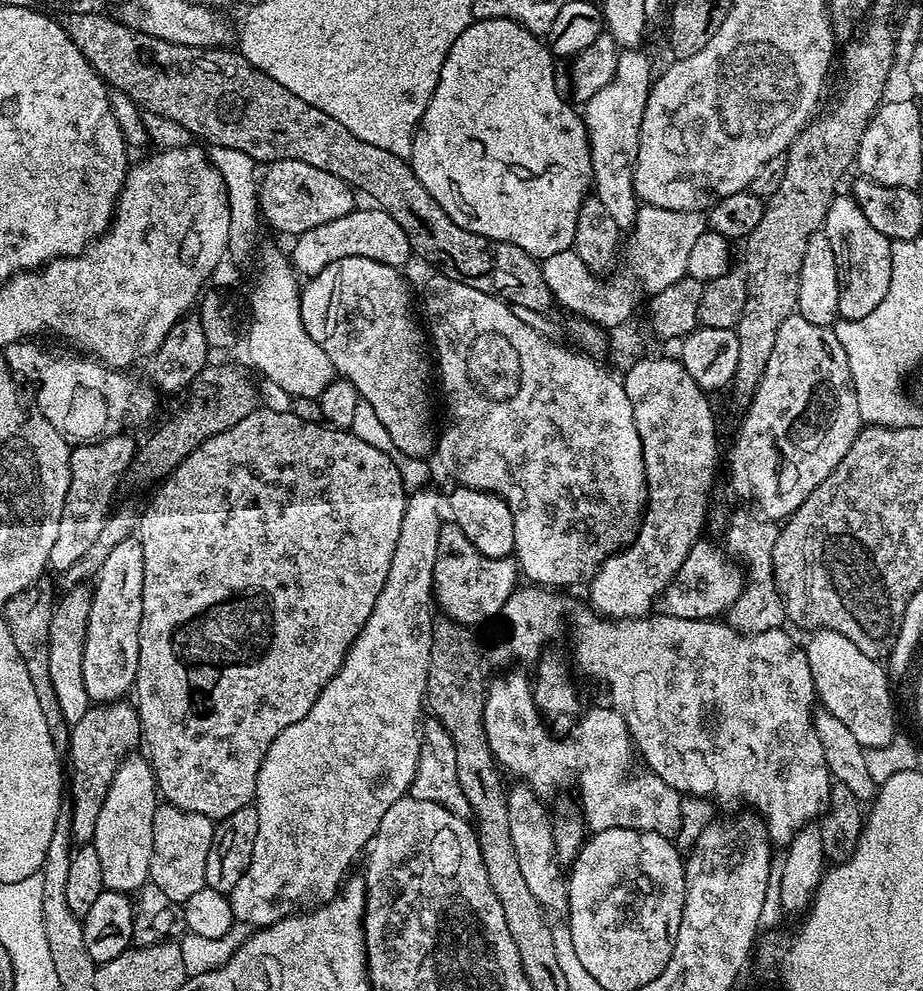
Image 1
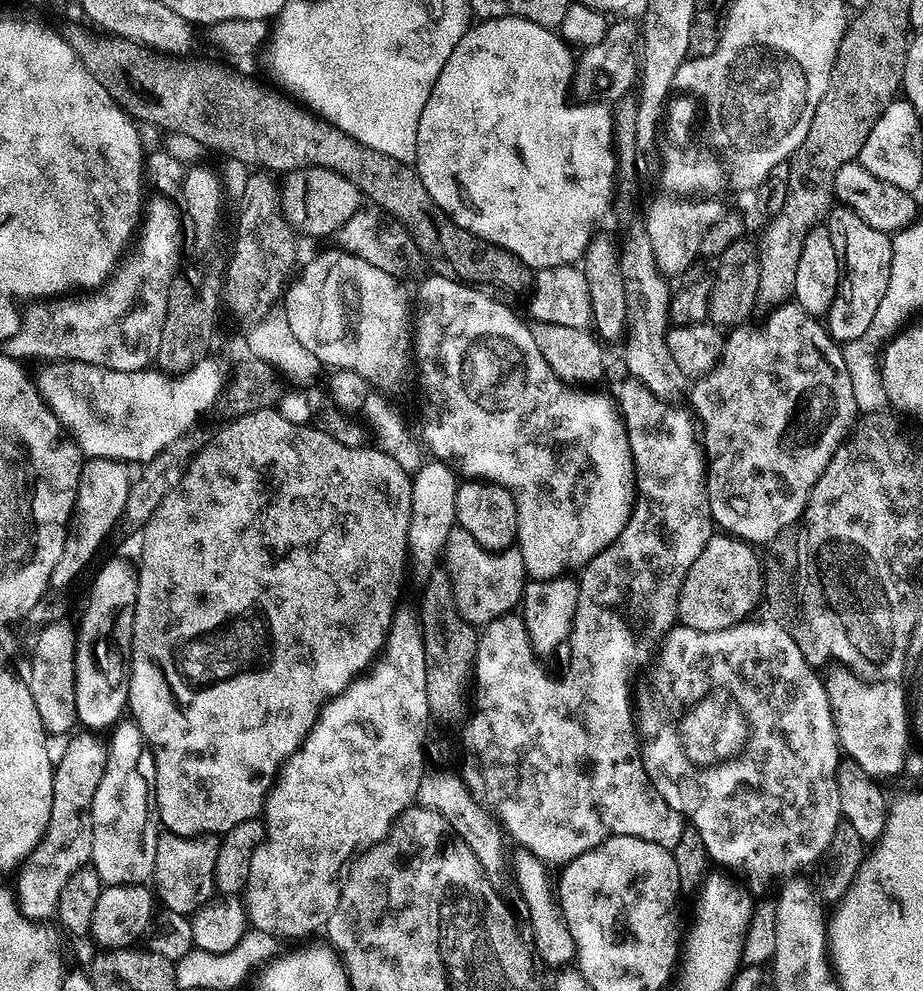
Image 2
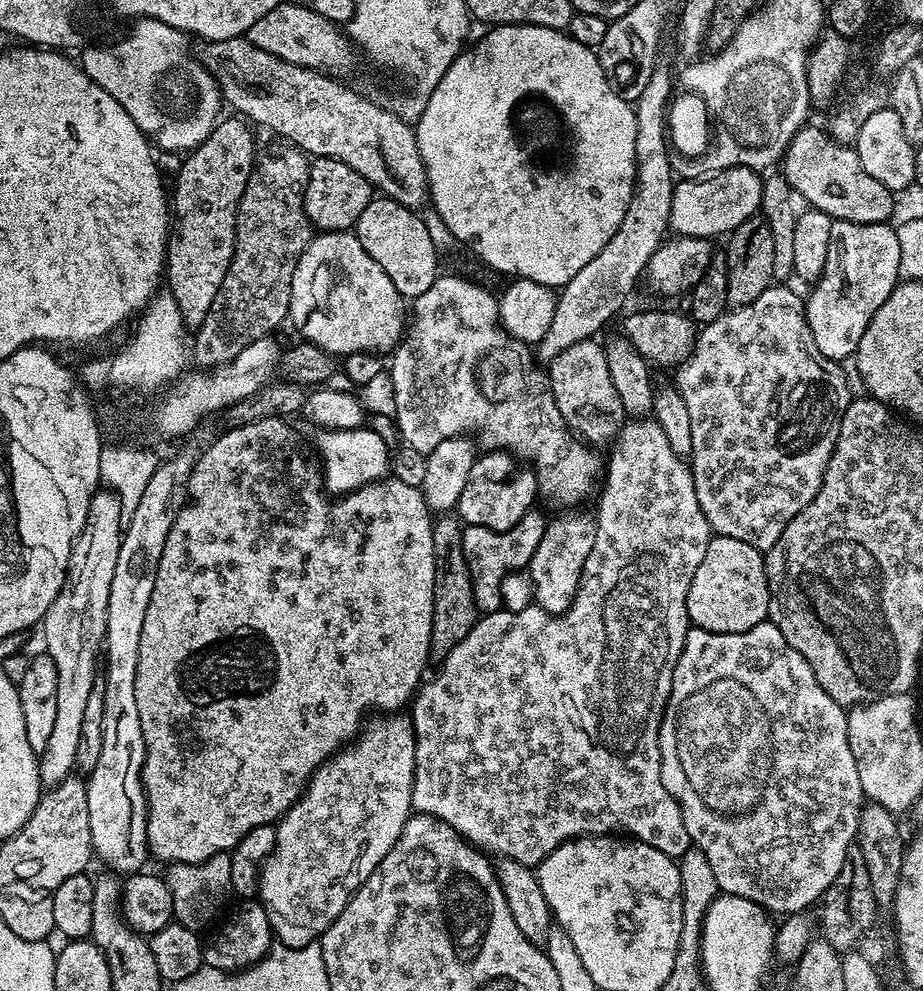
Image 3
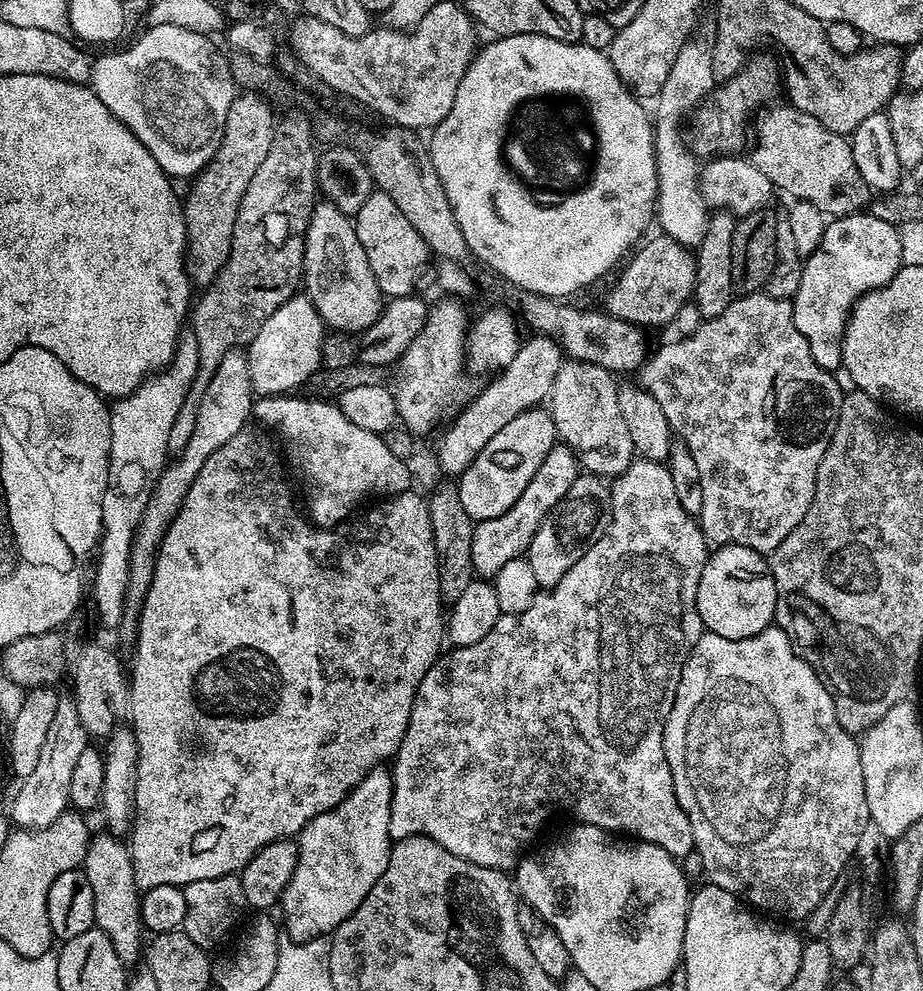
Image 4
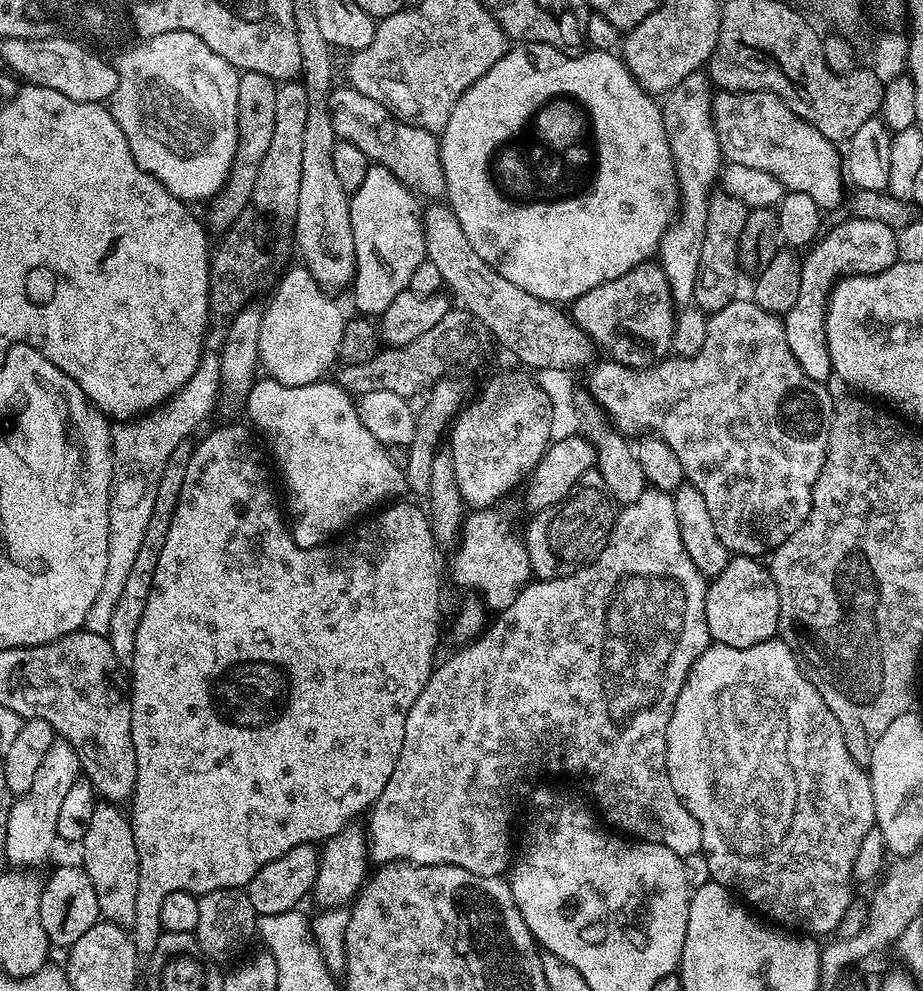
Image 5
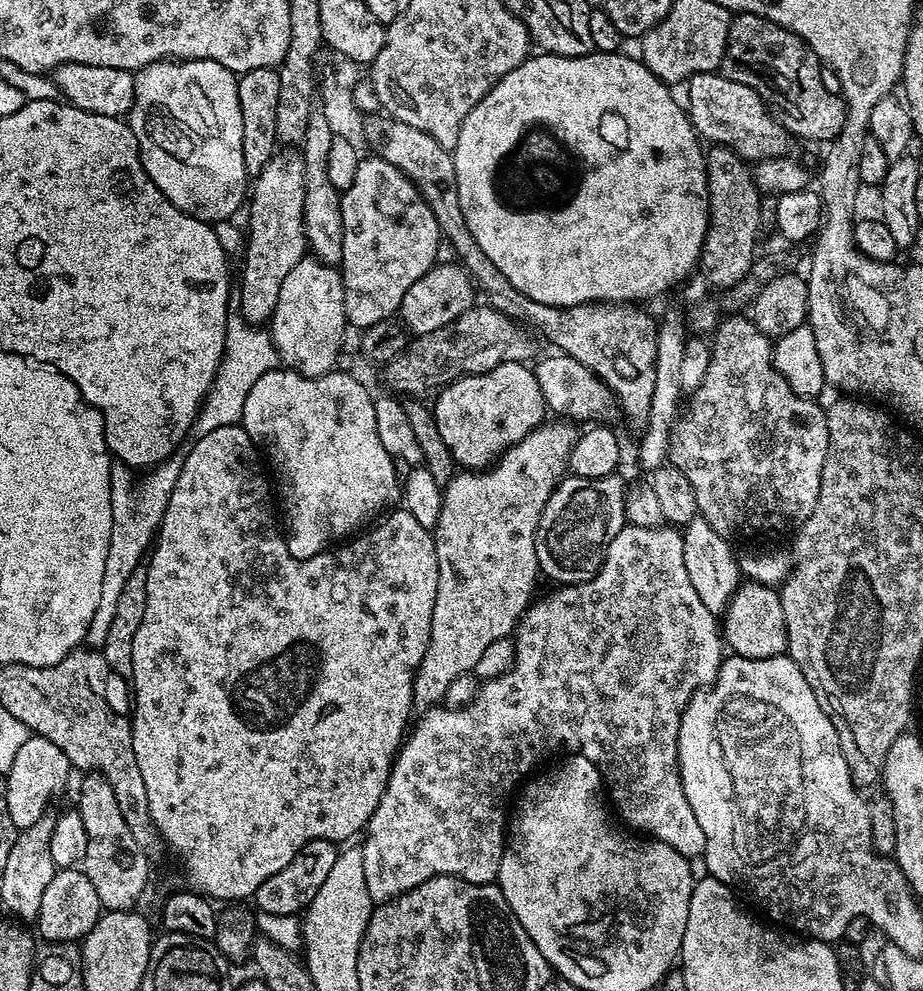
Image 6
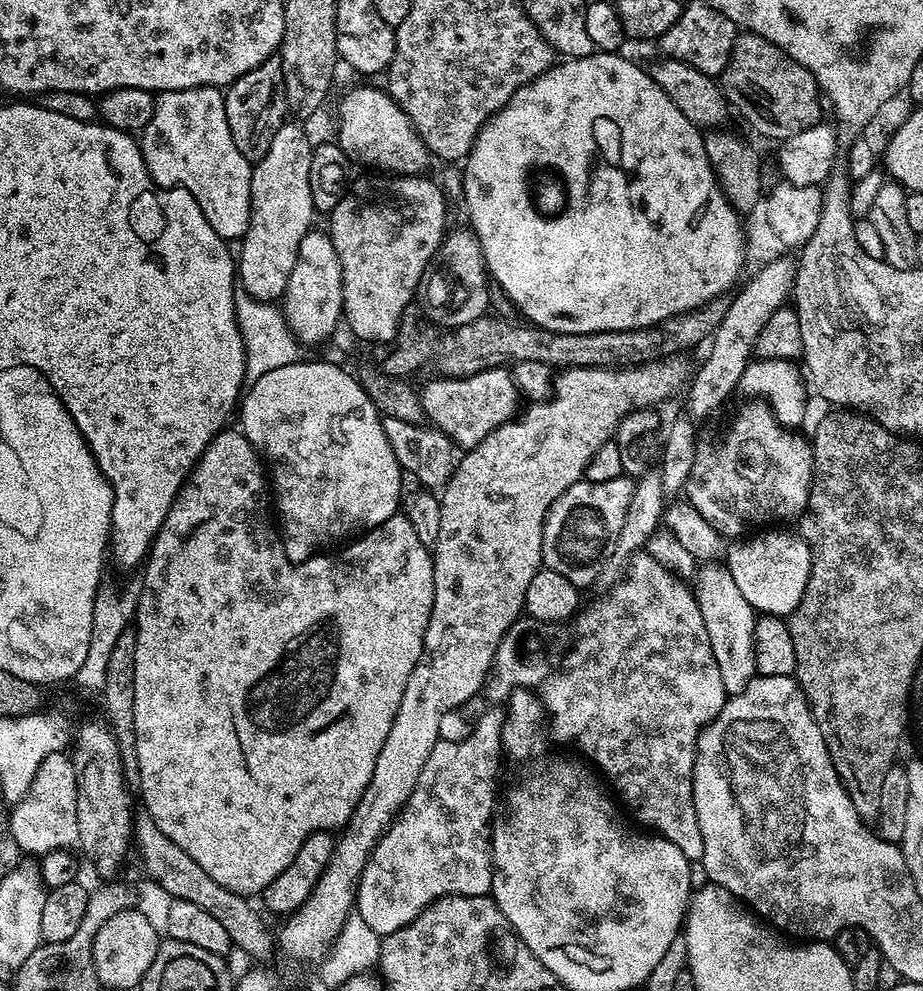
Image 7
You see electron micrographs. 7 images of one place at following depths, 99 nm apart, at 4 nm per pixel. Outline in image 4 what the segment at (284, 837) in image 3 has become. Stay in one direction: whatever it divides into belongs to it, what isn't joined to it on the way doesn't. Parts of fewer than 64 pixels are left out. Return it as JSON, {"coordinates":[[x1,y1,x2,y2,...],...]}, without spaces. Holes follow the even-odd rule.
{"coordinates":[[377,766,338,806,318,814,300,831,298,866,294,866,294,874,278,905,279,911,284,911,282,928,290,940,303,942,327,937,362,906,374,882,382,878,392,853,391,801,392,773,387,767]]}

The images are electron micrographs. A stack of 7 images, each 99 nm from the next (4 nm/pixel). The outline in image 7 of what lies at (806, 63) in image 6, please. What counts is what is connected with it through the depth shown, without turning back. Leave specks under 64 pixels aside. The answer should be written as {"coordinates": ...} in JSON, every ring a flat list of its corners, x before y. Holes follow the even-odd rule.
{"coordinates":[[744,30,732,47,730,62,726,62,718,83,724,89,724,99,760,136,769,136,773,142,802,134,810,126,821,123,822,93,810,70,794,62,774,42]]}

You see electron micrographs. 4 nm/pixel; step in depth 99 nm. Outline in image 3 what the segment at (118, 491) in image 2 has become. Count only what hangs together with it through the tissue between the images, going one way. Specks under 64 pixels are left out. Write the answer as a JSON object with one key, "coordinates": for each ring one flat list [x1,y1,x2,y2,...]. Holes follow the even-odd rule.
{"coordinates":[[97,491,92,498,86,526,80,531,80,538,76,541,74,558,68,564,66,590,60,592,42,621,44,644,48,647,45,648,46,654,51,657,58,670,58,715,54,718,50,742,46,742,46,750,38,756,40,782,48,790,73,775,77,767,76,755,82,747,80,739,82,724,86,718,86,702,90,702,90,694,98,684,96,654,99,650,101,653,106,640,106,606,110,602,110,581,114,579,112,558,120,549,121,535,120,501,110,491]]}

